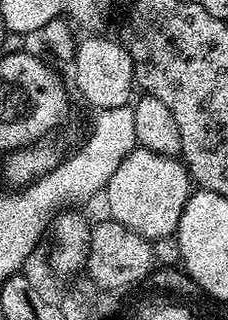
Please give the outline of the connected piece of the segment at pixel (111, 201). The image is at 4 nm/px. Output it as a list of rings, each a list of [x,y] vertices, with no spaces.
[[[138,146],[125,158],[122,166],[114,170],[114,178],[110,178],[106,189],[107,215],[150,241],[175,236],[190,195],[188,184],[188,170],[177,157],[154,154]]]

